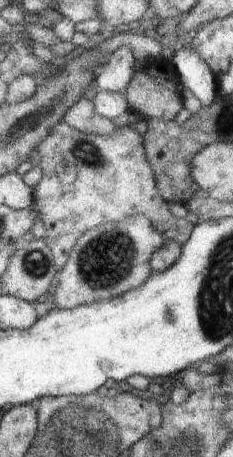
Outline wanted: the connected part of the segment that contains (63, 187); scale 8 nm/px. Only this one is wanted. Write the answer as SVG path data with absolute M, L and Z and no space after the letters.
M62 119L51 128L51 132L45 136L45 140L37 146L33 159L35 165L42 169L42 181L33 190L34 201L38 203L38 217L45 227L43 239L53 252L58 271L63 270L79 236L91 228L101 226L105 220L123 222L127 216L145 214L164 239L175 240L181 245L187 242L187 238L193 230L194 225L189 220L178 219L171 213L168 199L159 194L152 166L146 157L144 139L129 126L117 128L117 132L113 132L113 136L99 136L79 132Z

